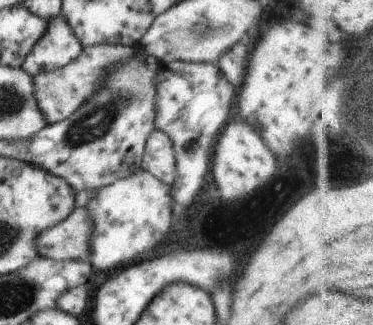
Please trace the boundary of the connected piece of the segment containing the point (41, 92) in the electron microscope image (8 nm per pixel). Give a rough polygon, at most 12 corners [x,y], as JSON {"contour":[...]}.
{"contour":[[136,45],[82,47],[34,76],[47,124],[63,122],[105,85]]}

